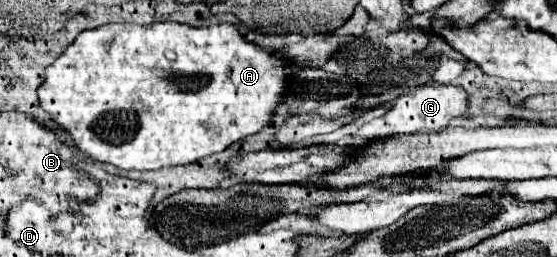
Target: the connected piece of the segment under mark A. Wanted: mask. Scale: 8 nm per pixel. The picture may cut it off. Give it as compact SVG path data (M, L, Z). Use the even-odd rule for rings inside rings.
M111 23L101 25L97 29L89 29L77 35L77 39L65 49L65 53L47 67L45 81L39 87L39 103L45 111L51 113L53 121L75 141L77 149L93 157L95 161L115 165L119 169L161 169L161 167L175 167L175 165L189 165L195 163L207 155L221 153L229 145L259 133L265 125L271 123L277 105L281 103L281 97L287 95L287 85L293 77L291 61L285 59L285 55L279 55L277 51L269 47L261 47L253 41L247 41L237 27L229 23L213 25L213 27L189 27L181 23L151 23L151 25L135 25L135 23Z

